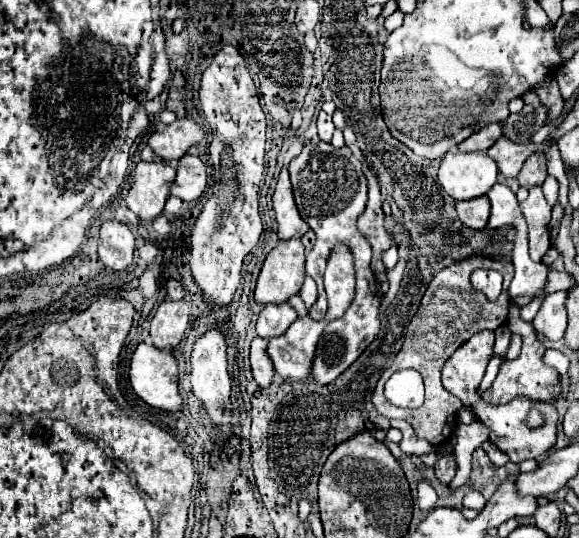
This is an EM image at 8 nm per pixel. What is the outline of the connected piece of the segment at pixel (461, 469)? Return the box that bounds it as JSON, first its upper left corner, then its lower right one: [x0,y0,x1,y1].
[450,420,488,488]

